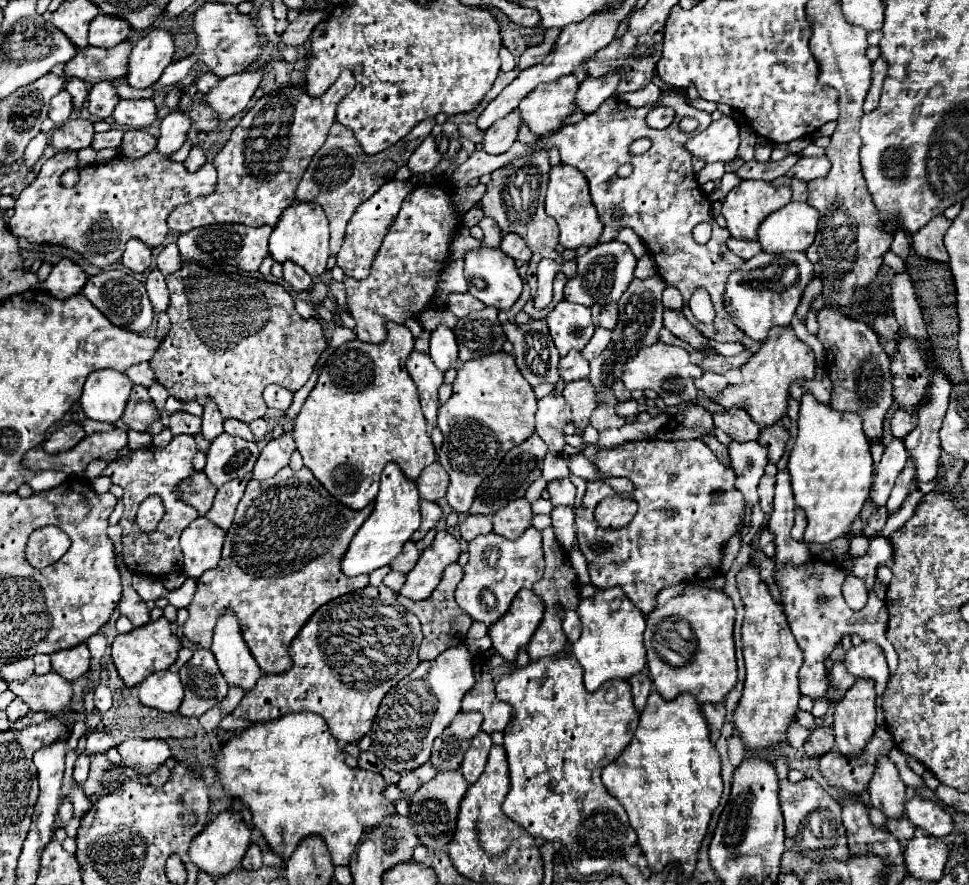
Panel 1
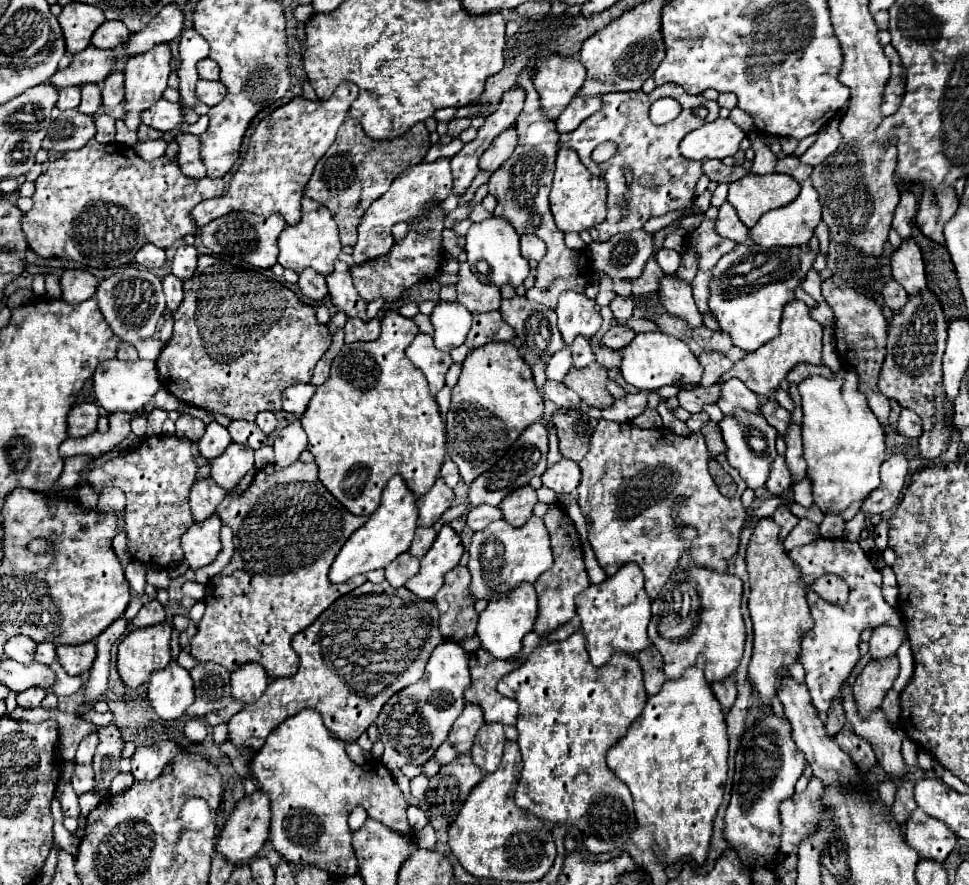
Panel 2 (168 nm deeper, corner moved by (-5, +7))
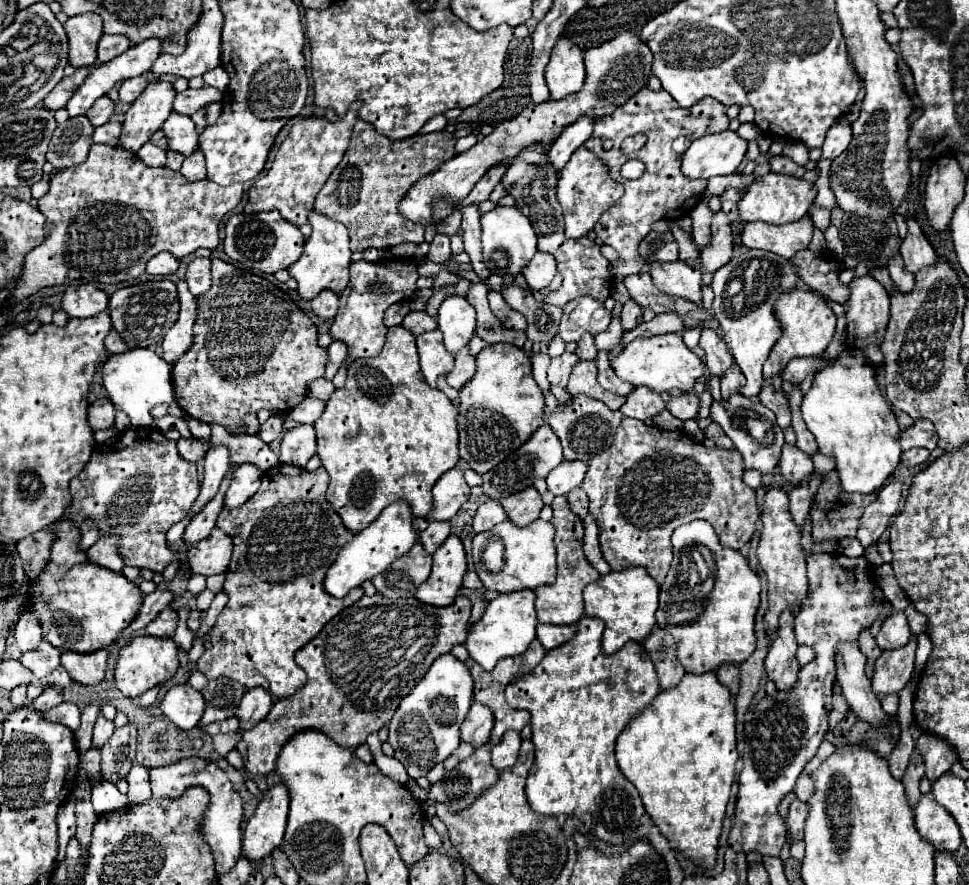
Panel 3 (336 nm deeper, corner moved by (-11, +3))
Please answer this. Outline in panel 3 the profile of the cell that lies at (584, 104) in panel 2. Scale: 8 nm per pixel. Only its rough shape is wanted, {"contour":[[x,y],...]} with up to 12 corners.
{"contour":[[580,116],[564,126],[550,146],[550,162],[562,170],[572,152],[594,128],[594,118]]}

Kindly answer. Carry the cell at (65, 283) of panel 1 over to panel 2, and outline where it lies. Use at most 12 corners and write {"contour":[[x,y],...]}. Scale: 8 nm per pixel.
{"contour":[[66,270],[62,300],[72,306],[96,294],[98,280],[86,270]]}

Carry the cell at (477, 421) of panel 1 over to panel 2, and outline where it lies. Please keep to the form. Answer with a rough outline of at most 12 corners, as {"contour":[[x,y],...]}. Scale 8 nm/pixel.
{"contour":[[512,342],[462,362],[446,448],[470,484],[542,414]]}

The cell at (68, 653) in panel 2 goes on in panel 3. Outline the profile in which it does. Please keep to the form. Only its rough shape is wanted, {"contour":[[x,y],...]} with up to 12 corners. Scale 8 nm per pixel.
{"contour":[[106,650],[62,652],[62,666],[80,684],[98,684]]}

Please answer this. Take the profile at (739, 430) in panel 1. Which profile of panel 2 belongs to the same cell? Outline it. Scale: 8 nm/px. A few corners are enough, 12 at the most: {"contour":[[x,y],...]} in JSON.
{"contour":[[738,378],[722,384],[716,404],[726,416],[738,406],[758,412],[758,396]]}

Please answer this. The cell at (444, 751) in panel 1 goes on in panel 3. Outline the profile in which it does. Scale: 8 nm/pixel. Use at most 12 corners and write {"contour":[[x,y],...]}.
{"contour":[[472,702],[460,726],[462,740],[488,744],[492,710]]}

